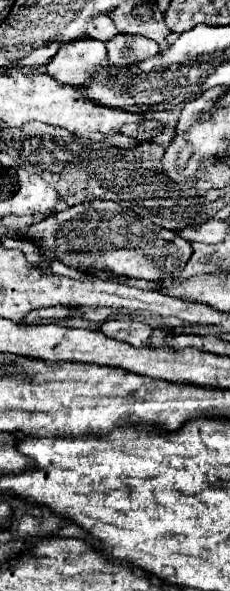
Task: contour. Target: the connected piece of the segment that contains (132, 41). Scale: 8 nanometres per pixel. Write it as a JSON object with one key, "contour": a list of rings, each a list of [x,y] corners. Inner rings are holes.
{"contour":[[[117,35],[107,45],[109,65],[131,65],[139,59],[153,57],[159,53],[159,45],[155,41],[149,41],[147,37],[129,37],[129,35]]]}

